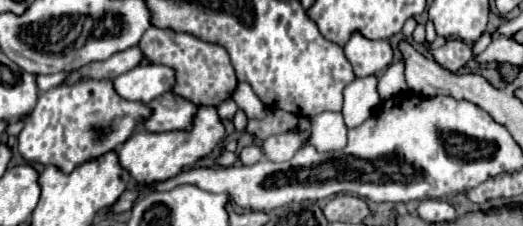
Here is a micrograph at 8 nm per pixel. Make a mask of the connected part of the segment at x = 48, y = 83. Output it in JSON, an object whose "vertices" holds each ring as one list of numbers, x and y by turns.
{"vertices":[[62,71,62,73,54,73,54,75,36,75,36,85,40,91,48,91,60,83,64,83,68,79,70,71]]}

